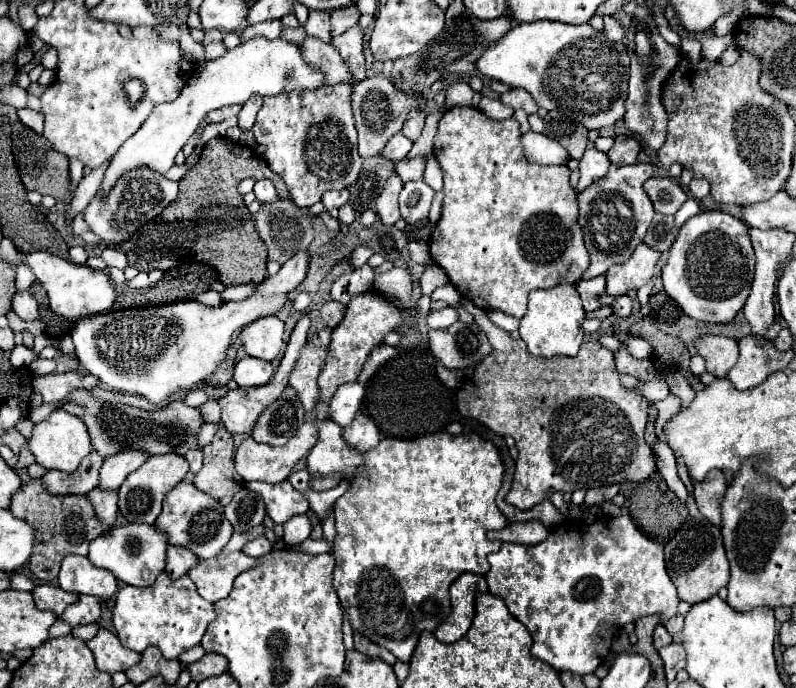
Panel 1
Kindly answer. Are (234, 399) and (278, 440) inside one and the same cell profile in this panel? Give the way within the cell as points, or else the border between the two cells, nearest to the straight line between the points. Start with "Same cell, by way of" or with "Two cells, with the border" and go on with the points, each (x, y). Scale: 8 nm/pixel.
Two cells, with the border (251, 435), (259, 416), (264, 414), (265, 410), (277, 398), (283, 395), (288, 385)

